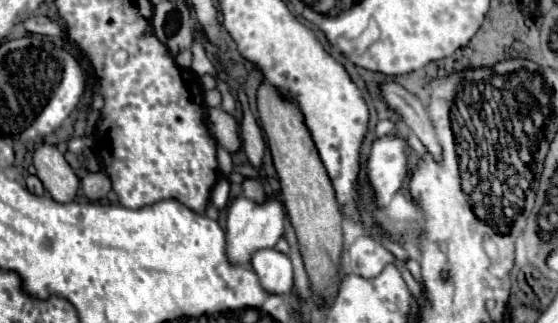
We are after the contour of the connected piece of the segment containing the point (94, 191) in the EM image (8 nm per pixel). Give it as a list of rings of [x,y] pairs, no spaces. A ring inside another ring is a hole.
[[[98,171],[98,173],[88,173],[88,175],[82,179],[82,191],[84,191],[84,195],[86,195],[90,201],[104,199],[110,189],[112,189],[110,179],[108,179],[108,175],[102,173],[102,171]]]

